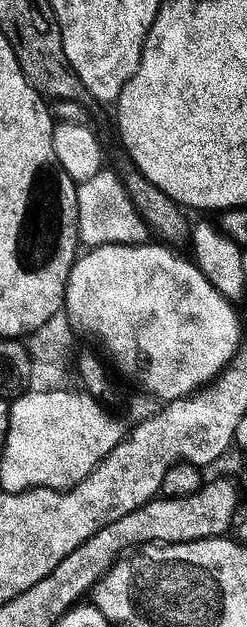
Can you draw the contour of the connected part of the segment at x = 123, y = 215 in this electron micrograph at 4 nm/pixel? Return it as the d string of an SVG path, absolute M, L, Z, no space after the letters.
M104 170L79 185L79 238L88 249L105 248L110 244L146 244L147 223L131 201L123 177L118 171Z

